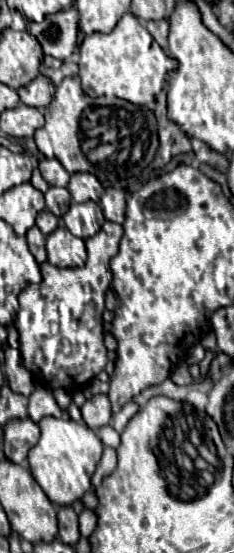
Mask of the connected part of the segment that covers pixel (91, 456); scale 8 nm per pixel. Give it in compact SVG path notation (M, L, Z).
M41 418L39 442L29 450L29 470L49 500L57 506L69 506L81 500L91 488L91 476L101 460L103 442L83 424L61 418Z

